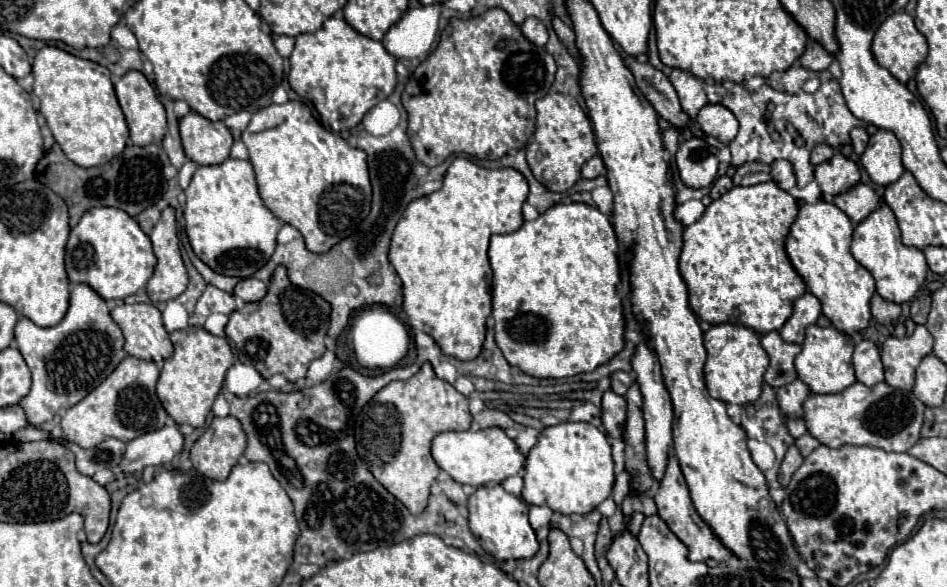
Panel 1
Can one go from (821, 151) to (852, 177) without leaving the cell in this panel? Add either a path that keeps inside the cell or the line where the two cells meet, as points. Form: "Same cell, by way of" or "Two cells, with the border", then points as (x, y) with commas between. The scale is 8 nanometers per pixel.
Two cells, with the border (814, 166), (819, 165), (824, 161), (828, 161), (828, 159), (831, 159), (832, 155), (835, 153), (835, 150)

